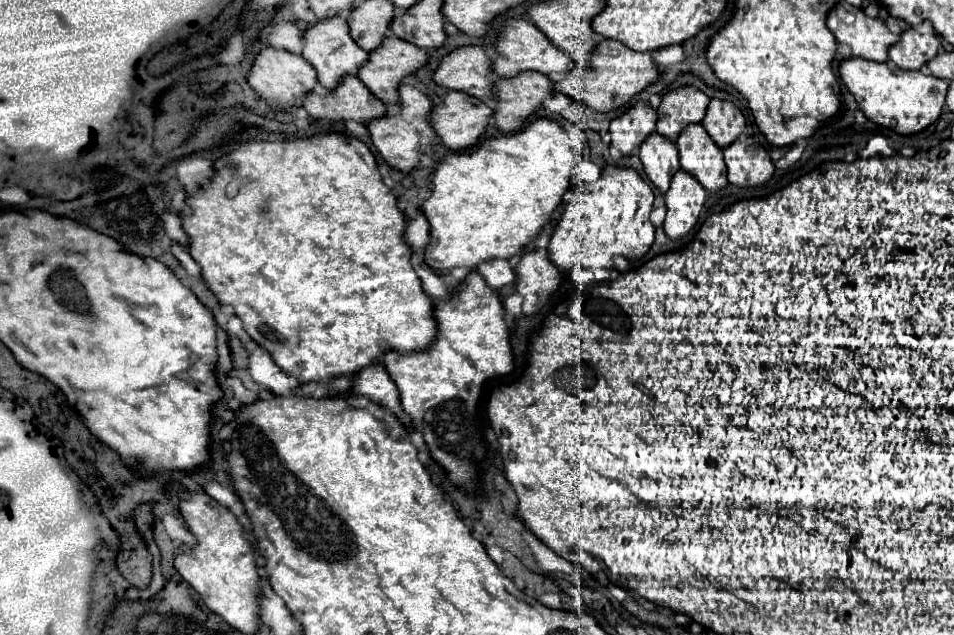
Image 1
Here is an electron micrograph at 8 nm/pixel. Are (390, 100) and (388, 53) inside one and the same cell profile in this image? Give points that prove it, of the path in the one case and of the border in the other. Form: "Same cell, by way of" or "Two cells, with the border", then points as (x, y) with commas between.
Same cell, by way of (397, 73)

